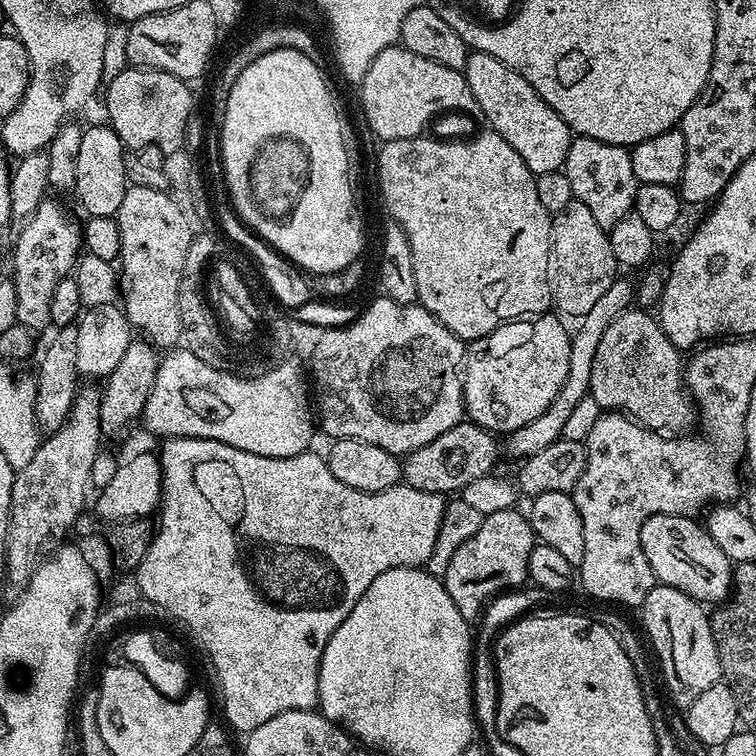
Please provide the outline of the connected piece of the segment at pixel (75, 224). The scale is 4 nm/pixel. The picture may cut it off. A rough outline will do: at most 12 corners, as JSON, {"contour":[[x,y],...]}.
{"contour":[[52,198],[12,248],[16,323],[52,324],[50,298],[73,275],[82,224]]}

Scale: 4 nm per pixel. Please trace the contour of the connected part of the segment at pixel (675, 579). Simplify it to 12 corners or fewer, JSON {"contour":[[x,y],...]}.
{"contour":[[646,518],[659,583],[705,606],[728,599],[733,562],[699,519]]}

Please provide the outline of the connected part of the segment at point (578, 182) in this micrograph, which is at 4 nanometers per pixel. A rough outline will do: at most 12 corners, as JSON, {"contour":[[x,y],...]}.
{"contour":[[573,135],[562,171],[598,226],[635,209],[625,145]]}

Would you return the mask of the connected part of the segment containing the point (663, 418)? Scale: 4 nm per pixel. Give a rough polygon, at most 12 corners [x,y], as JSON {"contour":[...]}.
{"contour":[[629,310],[598,342],[600,410],[679,433],[698,416],[681,349]]}

